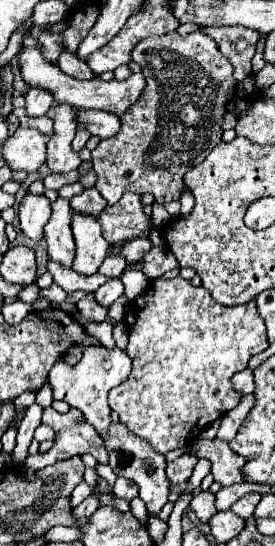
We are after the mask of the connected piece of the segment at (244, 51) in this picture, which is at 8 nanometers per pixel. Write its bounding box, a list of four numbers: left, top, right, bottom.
[200,25,259,83]

